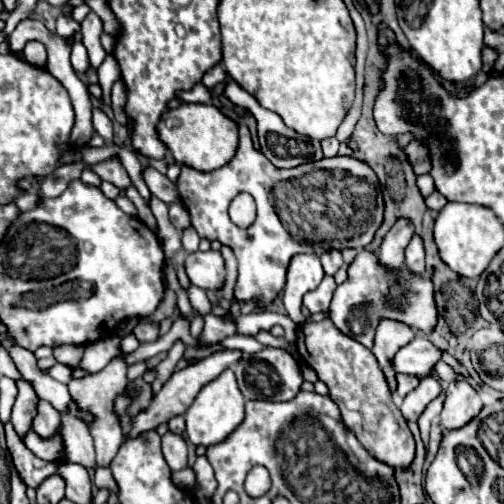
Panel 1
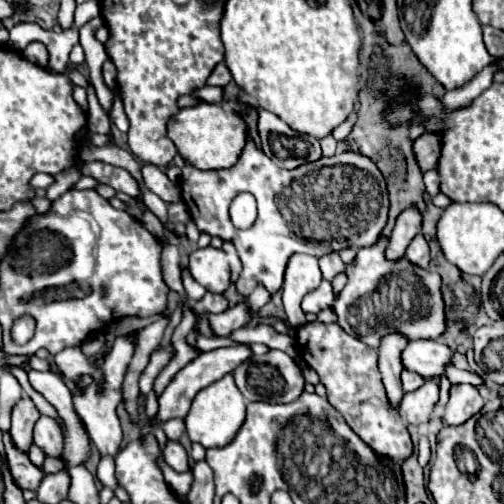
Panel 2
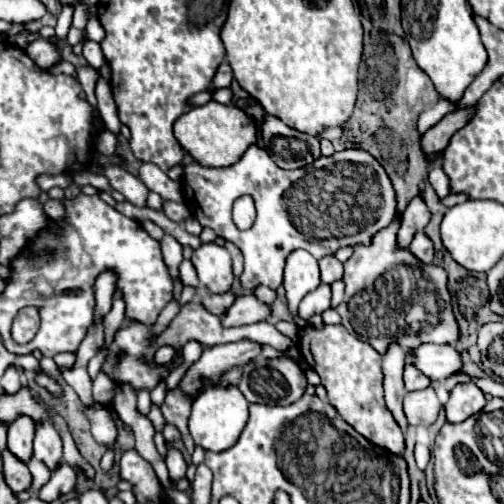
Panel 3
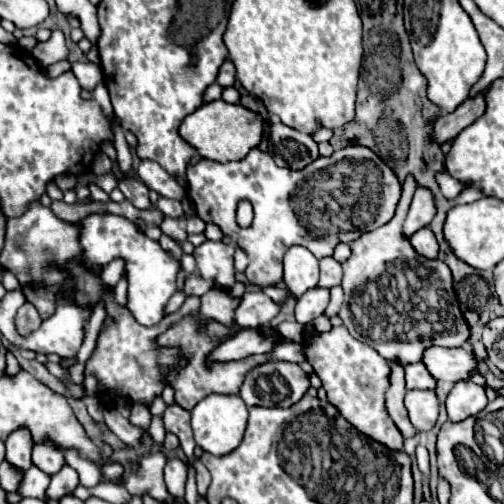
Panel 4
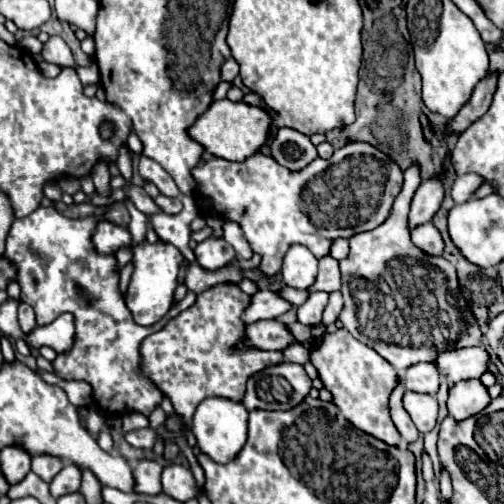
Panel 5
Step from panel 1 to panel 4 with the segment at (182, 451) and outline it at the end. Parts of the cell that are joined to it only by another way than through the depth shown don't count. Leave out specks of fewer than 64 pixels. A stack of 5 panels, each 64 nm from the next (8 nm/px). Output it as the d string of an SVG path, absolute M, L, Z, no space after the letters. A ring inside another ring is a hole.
M170 458L164 468L164 482L166 482L170 496L184 498L186 478L188 478L188 466L178 458Z

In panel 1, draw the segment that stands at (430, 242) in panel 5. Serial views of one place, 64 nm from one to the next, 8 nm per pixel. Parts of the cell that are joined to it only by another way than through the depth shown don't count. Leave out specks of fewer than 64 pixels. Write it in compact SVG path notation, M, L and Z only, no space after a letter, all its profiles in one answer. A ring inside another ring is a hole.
M416 234L412 238L412 242L408 244L408 248L406 248L406 268L410 272L420 272L422 274L424 272L424 266L426 266L424 256L426 256L426 250L424 250L422 238Z

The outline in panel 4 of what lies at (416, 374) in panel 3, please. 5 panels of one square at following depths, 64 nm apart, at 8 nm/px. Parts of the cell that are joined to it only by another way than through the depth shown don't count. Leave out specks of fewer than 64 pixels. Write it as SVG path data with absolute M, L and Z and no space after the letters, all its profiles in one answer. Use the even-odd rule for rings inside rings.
M418 362L418 364L408 364L406 368L406 388L408 390L434 390L436 388L436 380L432 378L432 374L428 372L428 368Z

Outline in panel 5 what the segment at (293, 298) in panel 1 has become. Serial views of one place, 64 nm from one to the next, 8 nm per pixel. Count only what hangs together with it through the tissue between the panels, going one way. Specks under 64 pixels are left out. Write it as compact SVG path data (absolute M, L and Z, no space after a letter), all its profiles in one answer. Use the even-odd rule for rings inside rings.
M292 246L282 264L282 282L286 286L304 290L314 284L318 272L318 260L304 246Z

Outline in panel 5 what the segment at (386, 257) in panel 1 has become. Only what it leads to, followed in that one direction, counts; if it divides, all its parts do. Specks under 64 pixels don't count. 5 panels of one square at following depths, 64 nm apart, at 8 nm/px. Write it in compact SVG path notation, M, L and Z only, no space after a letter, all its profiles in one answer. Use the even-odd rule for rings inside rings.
M434 176L430 180L424 180L420 184L420 188L414 194L412 200L412 208L410 208L410 228L416 228L418 224L426 224L434 218L434 214L438 212L440 204L444 200L444 188L442 188L442 178Z

